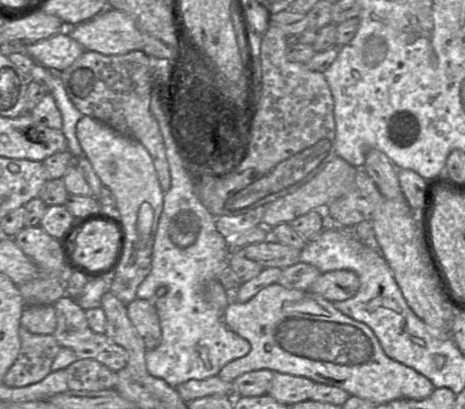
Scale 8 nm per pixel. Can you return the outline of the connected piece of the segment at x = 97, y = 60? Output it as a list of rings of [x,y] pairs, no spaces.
[[[142,50],[110,56],[85,51],[61,72],[61,79],[70,100],[83,115],[96,118],[143,144],[151,155],[161,189],[167,192],[171,184],[169,163],[158,122],[150,111],[153,59]]]

